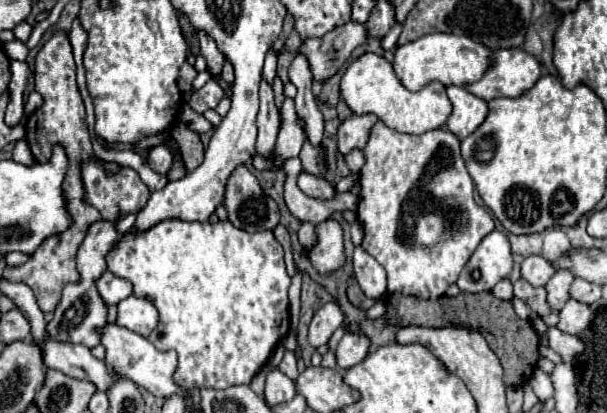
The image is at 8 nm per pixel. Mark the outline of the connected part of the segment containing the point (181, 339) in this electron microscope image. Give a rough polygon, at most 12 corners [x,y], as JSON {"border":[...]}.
{"border":[[165,220],[115,276],[183,386],[249,384],[291,330],[271,230]]}

